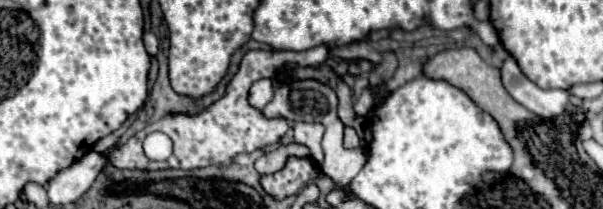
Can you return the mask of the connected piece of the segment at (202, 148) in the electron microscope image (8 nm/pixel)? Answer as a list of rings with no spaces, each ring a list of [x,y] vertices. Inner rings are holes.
[[[318,45],[318,47],[306,49],[306,51],[260,51],[260,49],[246,51],[240,61],[240,69],[232,77],[232,81],[228,83],[226,95],[222,99],[218,99],[208,109],[200,111],[198,115],[168,113],[166,117],[154,121],[146,129],[132,135],[126,143],[106,149],[102,155],[108,159],[110,165],[126,167],[126,169],[168,169],[168,167],[172,167],[172,169],[198,169],[198,167],[206,167],[206,165],[214,165],[214,163],[230,163],[230,159],[234,155],[252,153],[256,149],[262,149],[264,143],[278,143],[292,125],[288,119],[282,119],[282,117],[266,119],[262,115],[262,111],[254,109],[246,99],[250,85],[258,79],[272,77],[274,71],[284,63],[322,65],[328,57],[330,57],[330,49],[326,45]],[[152,131],[162,131],[162,133],[170,135],[170,139],[174,141],[174,153],[170,155],[170,159],[154,163],[148,157],[144,157],[142,141]]]

